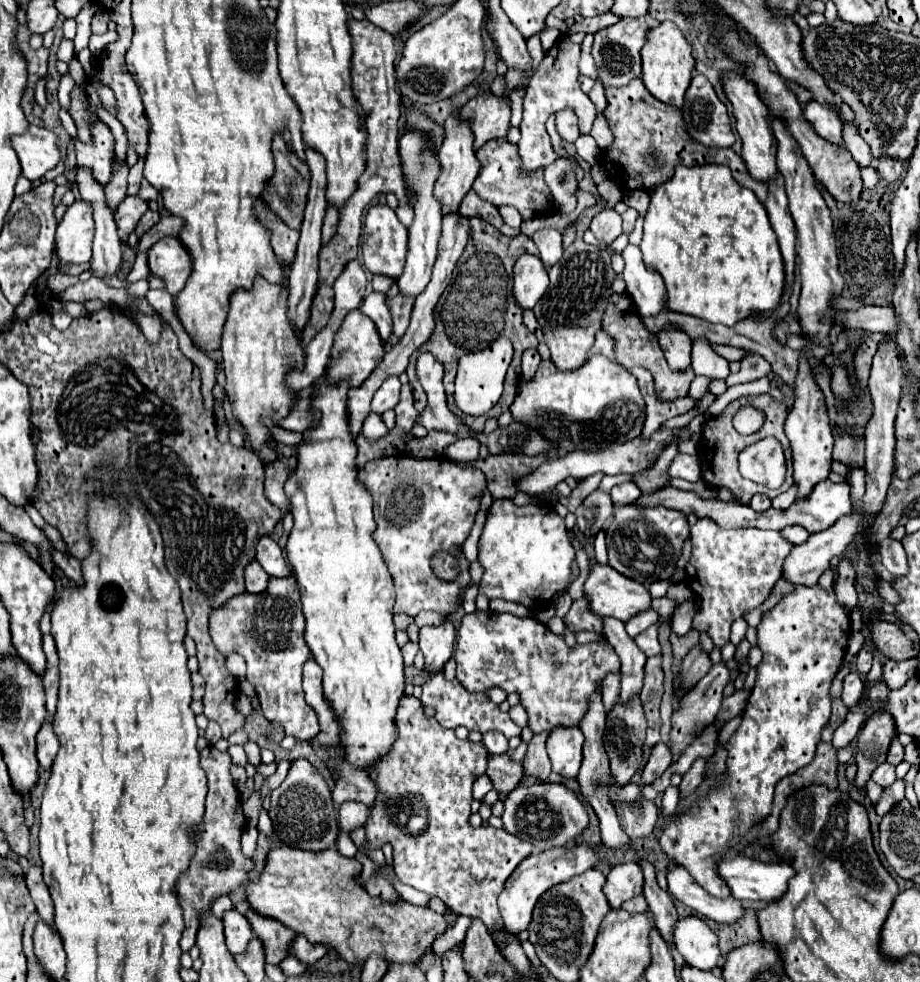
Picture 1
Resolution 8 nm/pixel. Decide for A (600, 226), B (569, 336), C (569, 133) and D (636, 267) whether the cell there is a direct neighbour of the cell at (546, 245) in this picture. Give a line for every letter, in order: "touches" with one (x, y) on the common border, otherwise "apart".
A: apart
B: touches (559, 260)
C: apart
D: apart

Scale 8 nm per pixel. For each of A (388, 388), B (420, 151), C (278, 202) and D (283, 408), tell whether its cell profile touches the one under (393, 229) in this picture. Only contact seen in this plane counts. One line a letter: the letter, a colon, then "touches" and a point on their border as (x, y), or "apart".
A: apart
B: touches (405, 254)
C: apart
D: apart

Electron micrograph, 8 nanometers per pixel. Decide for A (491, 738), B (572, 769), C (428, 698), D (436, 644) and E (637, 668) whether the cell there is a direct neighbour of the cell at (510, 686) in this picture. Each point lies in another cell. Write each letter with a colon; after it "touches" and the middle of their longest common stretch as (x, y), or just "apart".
A: apart
B: touches (563, 724)
C: touches (466, 687)
D: touches (454, 643)
E: touches (614, 652)

